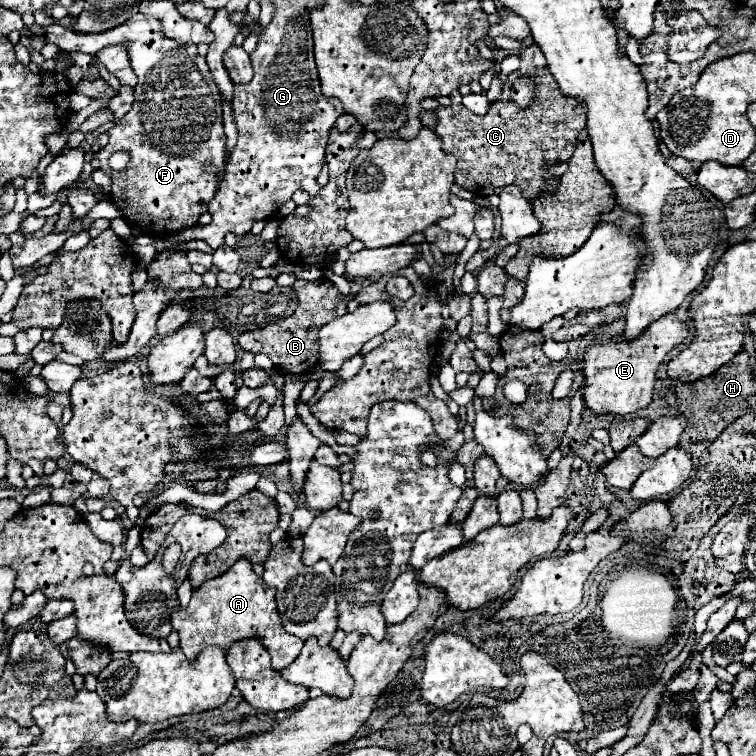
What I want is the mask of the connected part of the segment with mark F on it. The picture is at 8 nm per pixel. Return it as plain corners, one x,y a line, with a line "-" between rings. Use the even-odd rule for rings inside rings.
134,14
132,20
96,34
82,34
82,32
76,32
72,26
64,28
58,22
54,22
52,26
46,26
44,30
46,30
46,40
66,52
78,50
84,54
96,54
106,46
114,46
114,44
126,46
130,64
138,76
138,84
134,88
134,104
130,112
126,112
124,118
120,118
116,126
108,132
110,142
98,152
98,160
102,164
100,168
112,178
110,200
122,212
122,218
132,228
140,230
150,238
166,240
184,228
196,226
198,218
208,210
208,202
216,194
216,188
218,188
216,174
224,168
224,162
226,162
226,156
224,156
226,136
222,132
222,98
212,80
212,74
208,70
204,56
198,54
194,44
176,44
174,40
168,40
160,32
160,24
152,16
144,16
144,14
-
118,150
128,150
130,162
126,170
112,172
108,168
108,158

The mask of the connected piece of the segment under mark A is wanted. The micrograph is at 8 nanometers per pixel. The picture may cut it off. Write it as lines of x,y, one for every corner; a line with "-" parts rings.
240,558
222,576
206,580
200,588
194,590
190,604
176,610
170,618
174,630
180,634
180,648
186,658
194,660
208,646
220,646
228,650
232,642
256,636
264,640
264,646
272,656
274,670
282,670
292,664
292,660
296,660
296,656
300,654
304,642
284,632
274,594
276,590
264,584
264,580
252,570
252,564
246,558

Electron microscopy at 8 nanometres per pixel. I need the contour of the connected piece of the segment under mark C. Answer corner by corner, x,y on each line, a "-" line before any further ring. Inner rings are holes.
526,46
520,52
520,60
522,66
503,83
502,100
494,102
486,116
470,114
464,104
438,106
432,110
436,114
436,132
444,142
442,148
456,154
458,158
456,184
474,196
490,196
494,194
494,188
504,188
508,184
520,186
526,200
532,200
546,190
554,190
558,182
544,182
544,168
548,164
570,160
578,132
586,126
582,104
576,98
564,96
548,68
538,64
544,62
538,46
-
524,75
532,76
538,82
538,96
530,108
518,108
508,98
514,80

